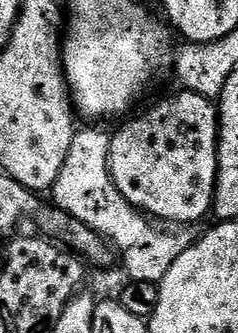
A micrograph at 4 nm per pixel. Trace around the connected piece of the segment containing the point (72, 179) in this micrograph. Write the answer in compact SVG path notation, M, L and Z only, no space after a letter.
M79 128L75 132L72 147L68 147L68 159L64 159L60 175L56 175L52 204L109 241L120 258L120 265L122 261L130 272L129 280L157 285L168 275L168 267L194 244L196 237L186 227L163 227L120 195L110 174L110 138L111 134L102 129Z

